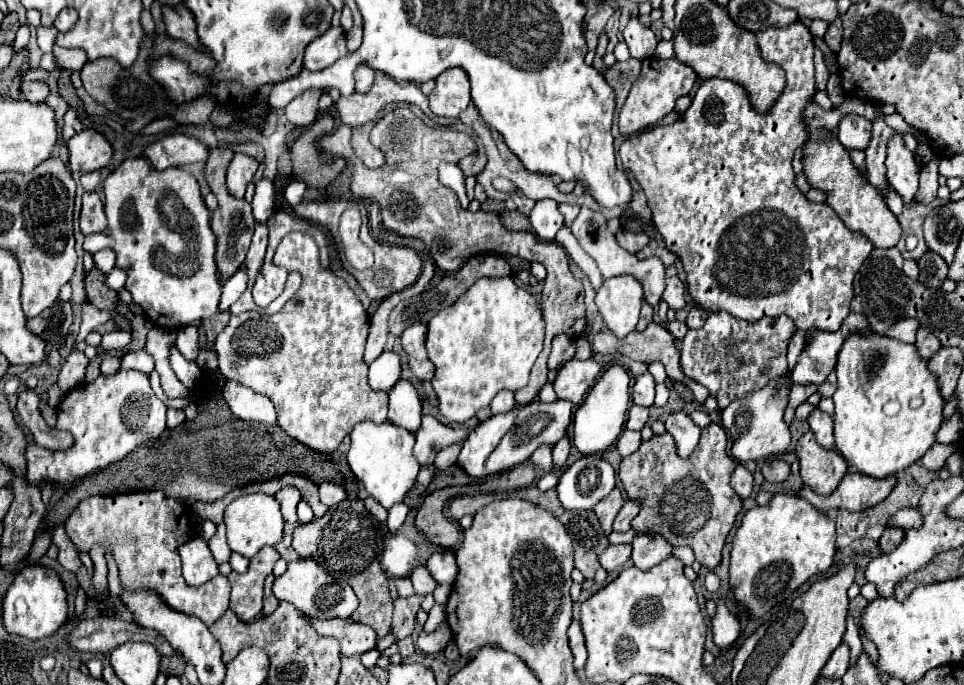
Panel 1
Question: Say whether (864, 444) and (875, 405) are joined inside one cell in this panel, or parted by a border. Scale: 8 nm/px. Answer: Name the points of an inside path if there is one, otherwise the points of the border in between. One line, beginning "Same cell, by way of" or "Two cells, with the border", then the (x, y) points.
Same cell, by way of (862, 434)

